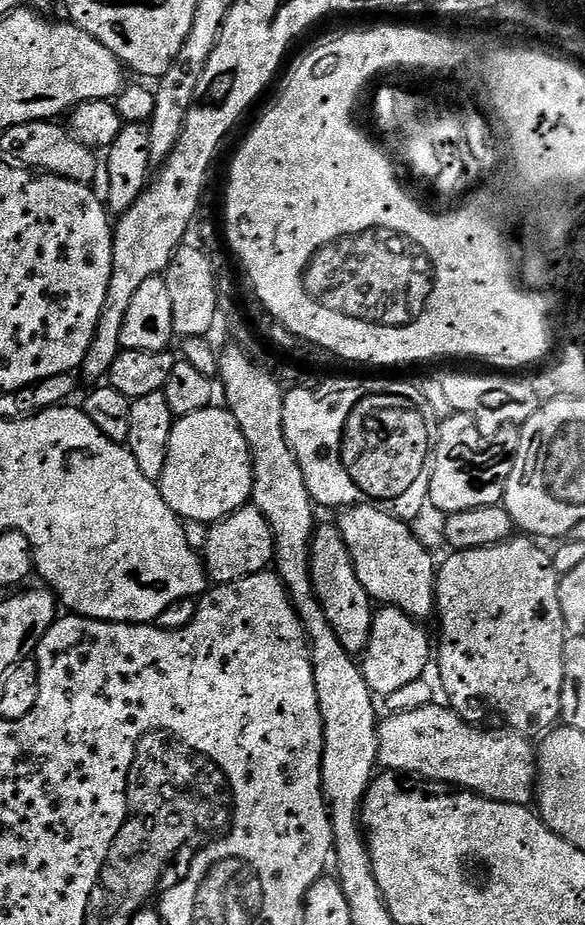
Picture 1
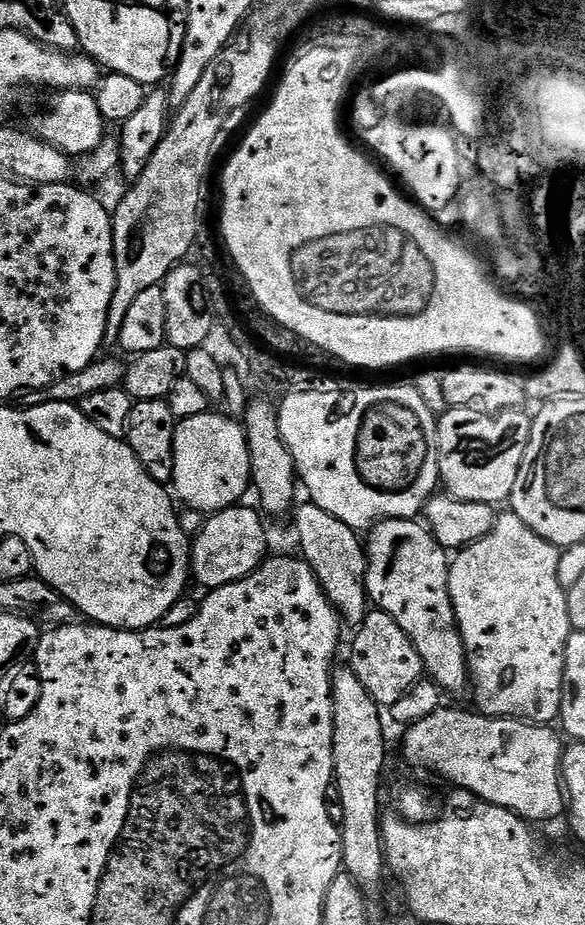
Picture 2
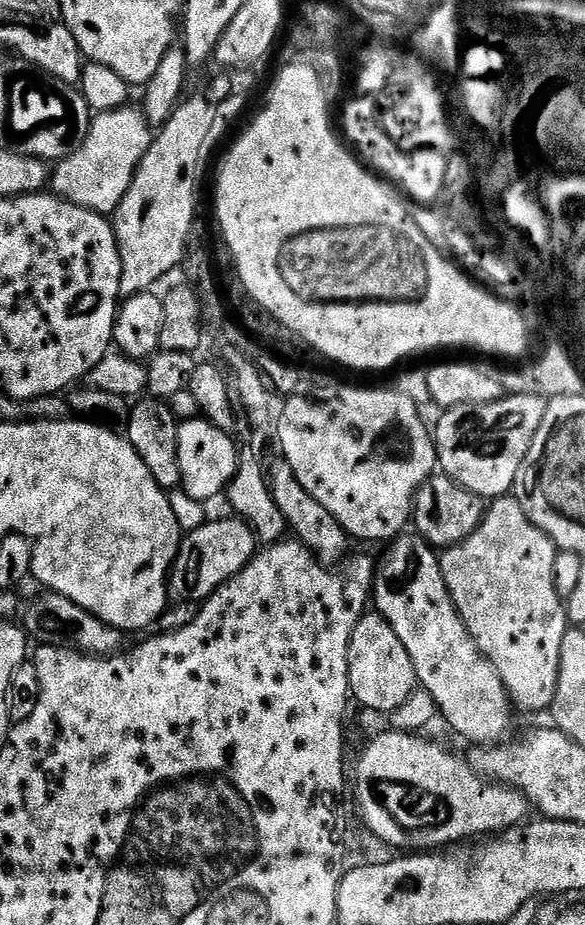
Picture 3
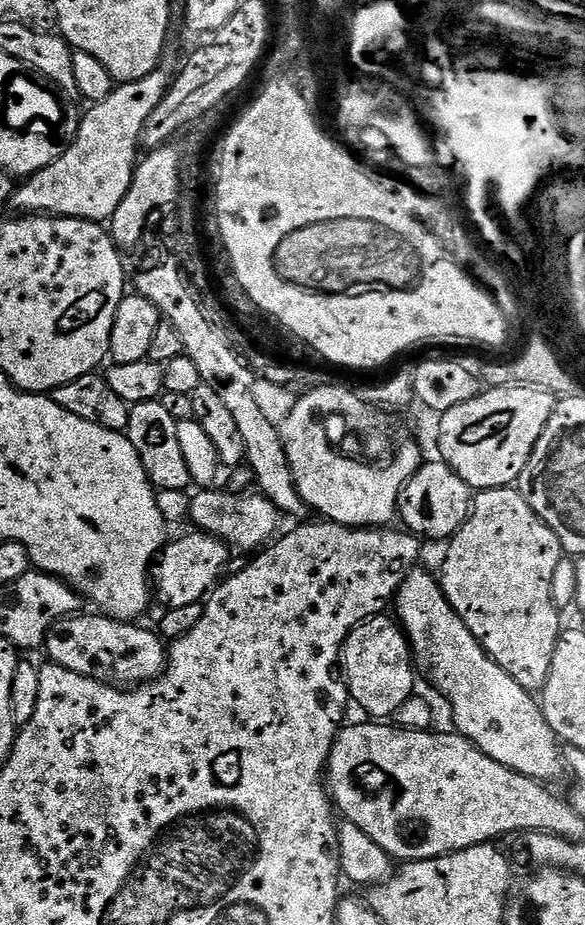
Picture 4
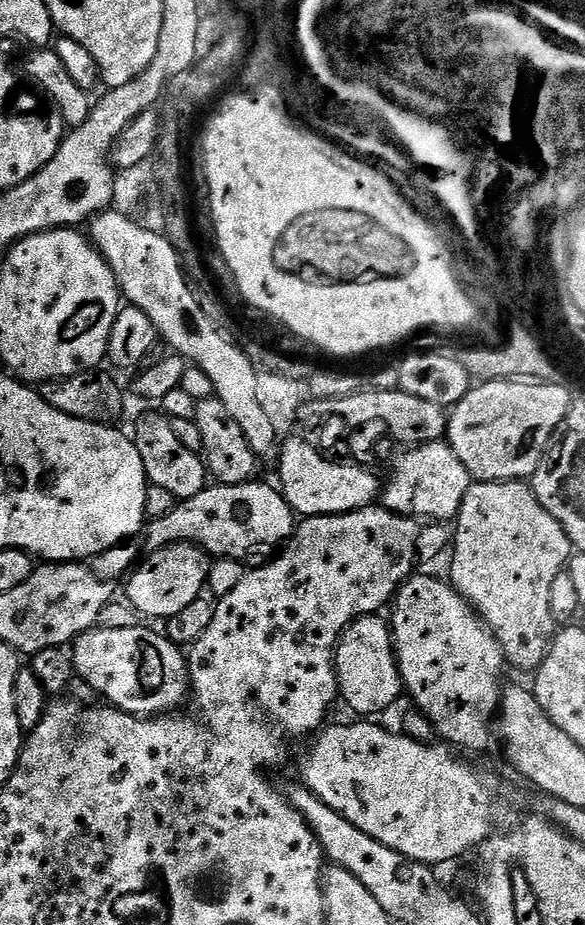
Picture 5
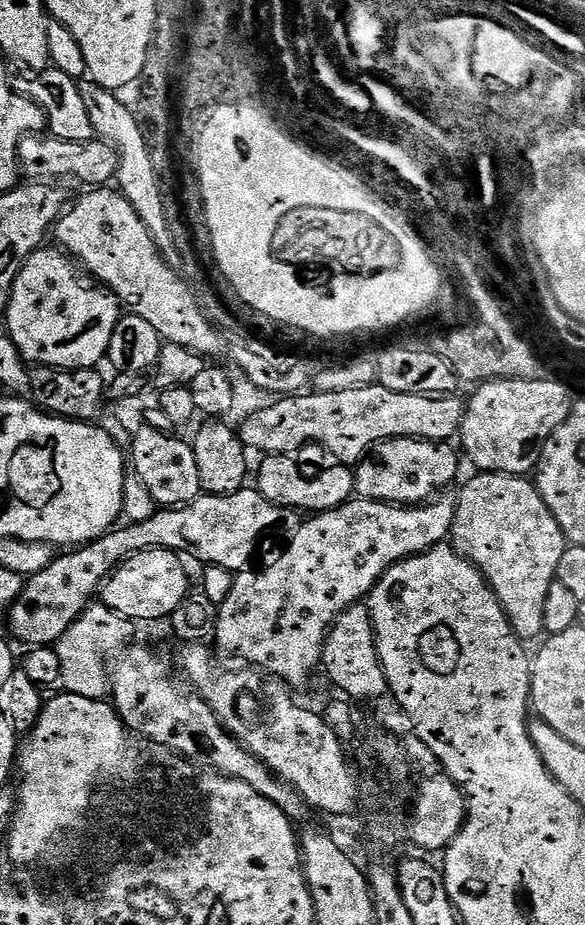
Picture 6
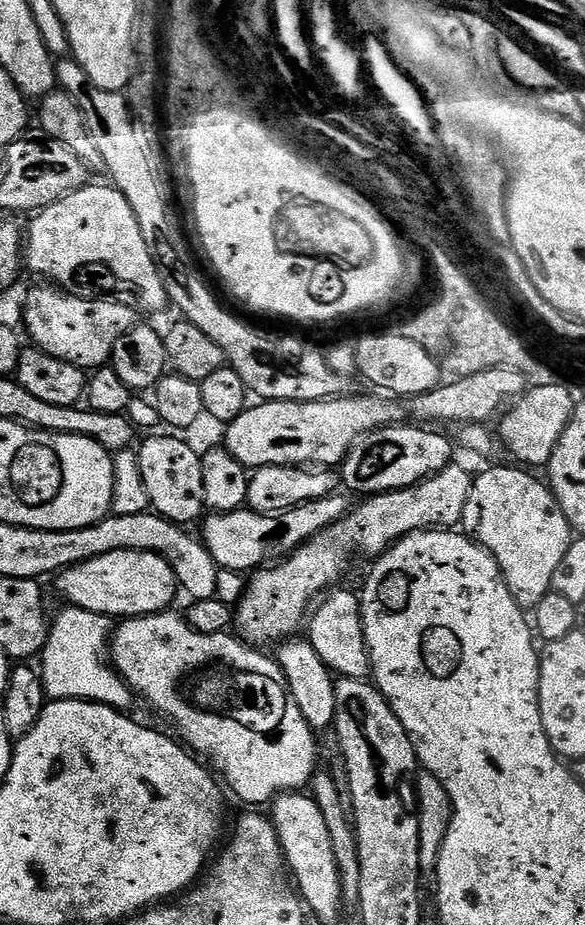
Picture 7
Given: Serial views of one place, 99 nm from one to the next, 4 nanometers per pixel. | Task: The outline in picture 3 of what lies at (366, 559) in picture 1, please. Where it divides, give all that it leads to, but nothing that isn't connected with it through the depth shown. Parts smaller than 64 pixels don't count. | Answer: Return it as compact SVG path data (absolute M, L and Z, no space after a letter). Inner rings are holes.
M401 534L387 545L388 553L384 561L379 561L376 570L374 585L374 608L379 615L398 634L402 646L410 653L410 662L414 662L414 674L417 685L429 692L434 698L439 715L464 740L469 740L472 746L491 746L499 744L512 728L512 712L514 705L508 696L506 686L494 670L494 666L480 652L479 646L474 642L466 622L458 614L454 602L450 598L450 590L442 578L440 569L440 556L427 540L418 534Z

